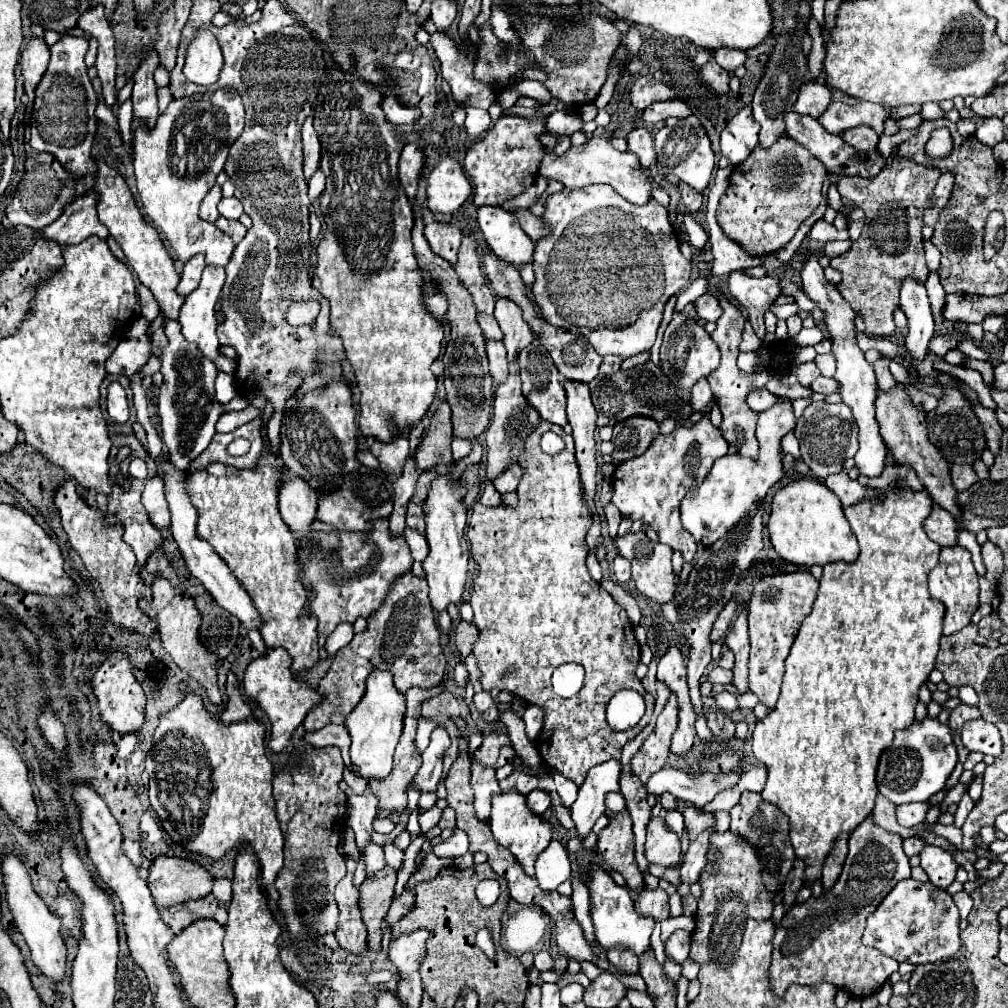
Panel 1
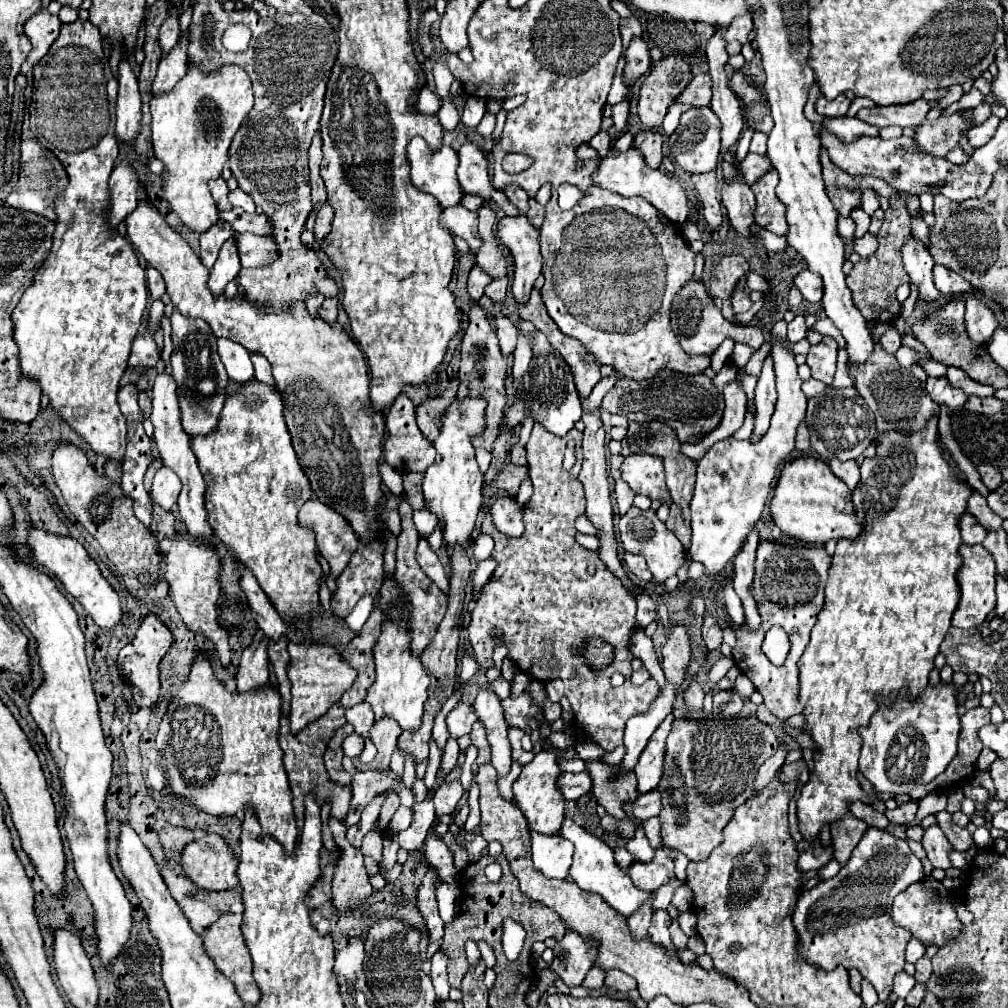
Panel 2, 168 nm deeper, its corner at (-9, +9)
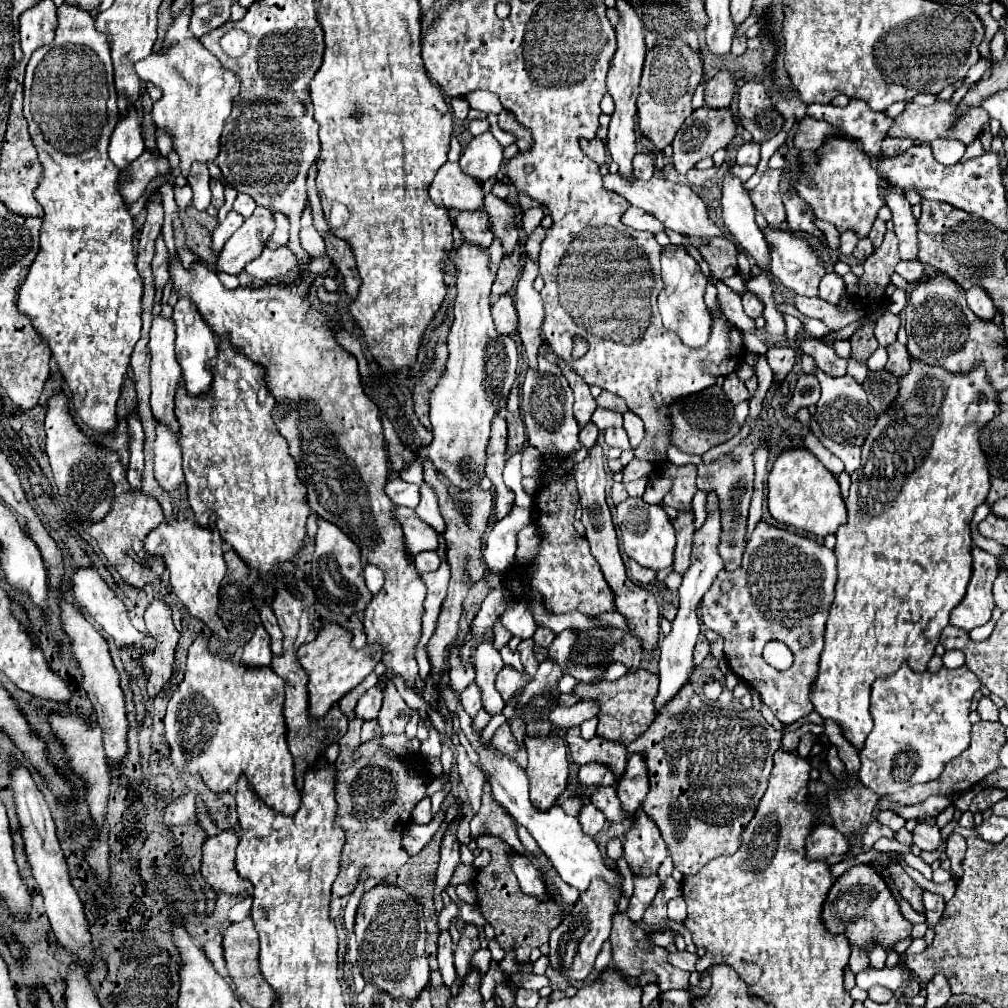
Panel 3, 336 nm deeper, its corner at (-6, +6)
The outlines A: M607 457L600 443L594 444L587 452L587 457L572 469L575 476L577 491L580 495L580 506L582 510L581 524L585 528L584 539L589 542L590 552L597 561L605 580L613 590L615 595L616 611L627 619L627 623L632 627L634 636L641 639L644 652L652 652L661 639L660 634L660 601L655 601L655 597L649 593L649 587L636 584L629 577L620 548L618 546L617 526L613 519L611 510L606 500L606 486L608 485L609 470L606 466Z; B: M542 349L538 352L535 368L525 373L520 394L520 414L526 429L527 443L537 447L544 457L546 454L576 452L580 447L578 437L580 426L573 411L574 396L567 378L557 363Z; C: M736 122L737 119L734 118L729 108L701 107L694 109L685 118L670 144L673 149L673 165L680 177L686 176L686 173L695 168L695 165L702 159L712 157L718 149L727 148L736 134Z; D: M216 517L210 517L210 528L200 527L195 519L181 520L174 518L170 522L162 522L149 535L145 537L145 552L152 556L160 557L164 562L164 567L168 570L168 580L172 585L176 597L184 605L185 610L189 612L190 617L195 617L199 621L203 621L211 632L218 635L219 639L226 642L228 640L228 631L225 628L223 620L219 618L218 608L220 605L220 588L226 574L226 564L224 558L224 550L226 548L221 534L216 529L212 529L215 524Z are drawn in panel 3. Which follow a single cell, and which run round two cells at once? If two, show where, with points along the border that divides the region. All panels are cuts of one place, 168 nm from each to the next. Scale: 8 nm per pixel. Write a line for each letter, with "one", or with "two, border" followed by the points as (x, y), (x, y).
A: one
B: one
C: one
D: one

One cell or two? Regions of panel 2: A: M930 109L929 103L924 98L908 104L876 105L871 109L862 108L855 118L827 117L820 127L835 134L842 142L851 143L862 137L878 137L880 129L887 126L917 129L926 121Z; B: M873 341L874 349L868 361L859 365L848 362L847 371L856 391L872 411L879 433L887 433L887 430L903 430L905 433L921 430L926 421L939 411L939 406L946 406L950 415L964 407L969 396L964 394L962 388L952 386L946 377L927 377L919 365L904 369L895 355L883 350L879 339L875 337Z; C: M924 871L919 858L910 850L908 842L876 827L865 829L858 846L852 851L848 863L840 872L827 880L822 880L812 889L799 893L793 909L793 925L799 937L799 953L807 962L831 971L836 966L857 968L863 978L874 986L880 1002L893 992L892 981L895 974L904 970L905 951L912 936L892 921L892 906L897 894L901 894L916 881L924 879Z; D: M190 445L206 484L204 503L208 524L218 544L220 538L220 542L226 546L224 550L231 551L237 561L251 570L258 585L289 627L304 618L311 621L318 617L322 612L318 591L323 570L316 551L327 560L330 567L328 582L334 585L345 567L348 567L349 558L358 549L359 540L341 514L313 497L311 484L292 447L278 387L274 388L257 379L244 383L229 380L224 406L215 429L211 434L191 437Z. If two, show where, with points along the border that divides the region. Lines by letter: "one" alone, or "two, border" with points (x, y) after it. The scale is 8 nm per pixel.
A: two, border (855, 117), (875, 125), (879, 129)
B: two, border (927, 377), (924, 382), (925, 391), (938, 407)
C: one
D: two, border (313, 498), (308, 499), (299, 508), (297, 517), (314, 534), (317, 549)

